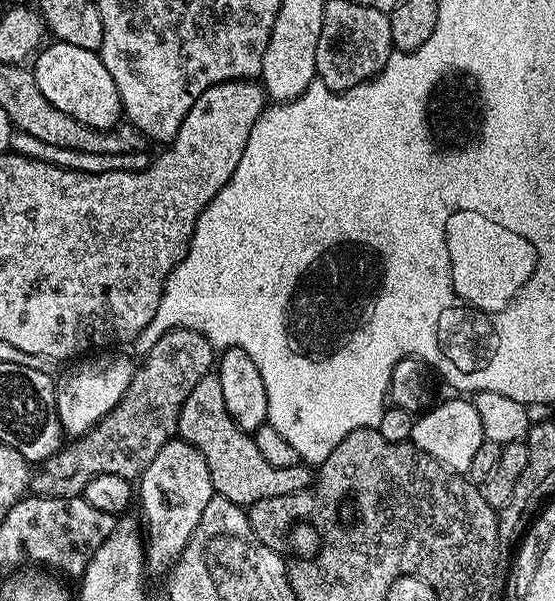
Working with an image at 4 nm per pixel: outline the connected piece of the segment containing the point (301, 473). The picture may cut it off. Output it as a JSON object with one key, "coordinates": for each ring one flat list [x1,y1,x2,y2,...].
{"coordinates":[[217,373,206,374,204,380,200,380,196,388,192,388,192,396,184,400,180,408,177,437,194,445,204,456,215,495,232,500,240,507,249,508,253,502,272,496,301,494,309,487,306,485,312,482,309,465,276,468,268,464,264,456,260,456,253,437,247,431,241,430,232,420,232,416,228,416,228,407,224,405]]}

